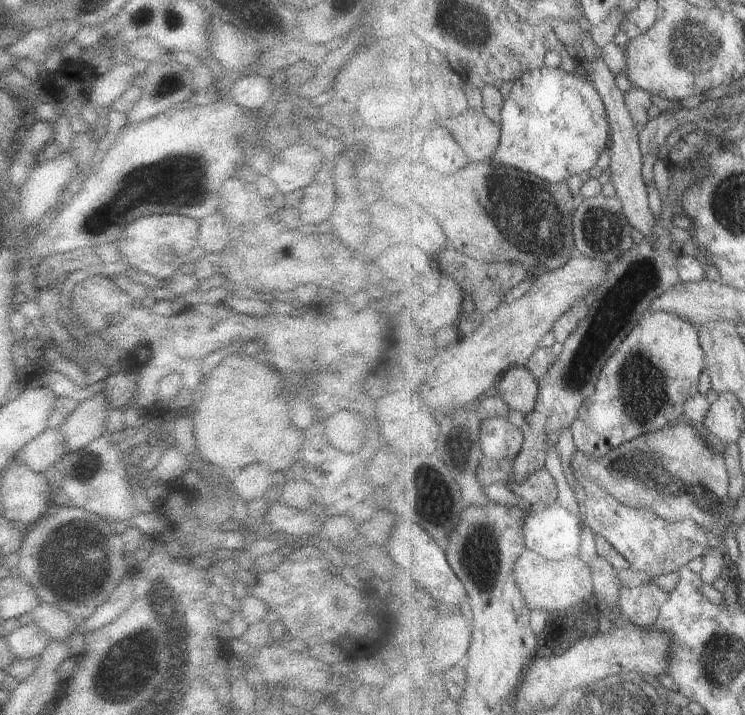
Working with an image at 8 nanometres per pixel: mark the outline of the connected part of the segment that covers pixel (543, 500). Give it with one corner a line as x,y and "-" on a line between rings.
546,468
531,473
524,482
512,482
510,479
506,486
528,500
533,506
550,506
558,500
558,486
552,474

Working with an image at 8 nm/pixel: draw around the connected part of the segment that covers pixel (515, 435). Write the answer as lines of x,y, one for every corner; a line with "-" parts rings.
492,417
482,422
482,450
488,459
515,461
521,455
522,448
526,448
526,432
509,422
508,418

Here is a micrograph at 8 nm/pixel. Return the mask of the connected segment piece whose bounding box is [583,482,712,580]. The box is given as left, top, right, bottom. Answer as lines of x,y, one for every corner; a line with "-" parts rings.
592,482
586,484
586,490
588,498
583,512
586,524
624,554
633,568
646,572
653,580
672,572
678,573
680,568
688,566
692,560
706,556
710,549
712,541
708,530
694,520
674,522
658,516
652,510
628,506

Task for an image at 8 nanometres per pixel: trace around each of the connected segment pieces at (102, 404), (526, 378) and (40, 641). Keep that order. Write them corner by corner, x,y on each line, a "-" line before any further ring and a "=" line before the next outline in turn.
102,393
79,403
61,428
62,436
66,440
66,454
84,450
94,439
106,432
108,406
108,398
=
527,365
512,367
498,382
496,388
512,410
529,415
540,400
540,380
=
28,621
7,633
5,639
12,658
20,658
20,660
38,658
51,641
38,624

